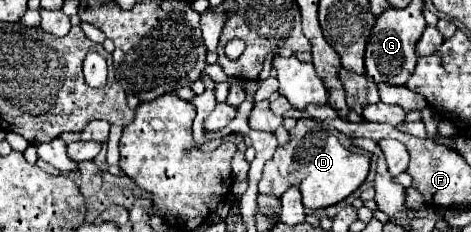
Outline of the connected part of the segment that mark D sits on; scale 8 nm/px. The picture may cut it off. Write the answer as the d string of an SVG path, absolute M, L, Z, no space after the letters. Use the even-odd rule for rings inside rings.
M302 117L302 119L298 119L296 127L290 131L290 141L284 147L278 147L274 157L264 165L264 173L262 173L262 179L258 183L258 189L260 189L260 193L280 197L282 191L286 191L286 187L298 185L300 193L302 193L304 207L306 209L320 209L320 207L334 205L334 203L346 199L350 193L354 193L364 183L368 169L370 169L370 157L368 155L352 153L350 149L340 145L336 135L332 135L328 129L316 129L314 119Z

